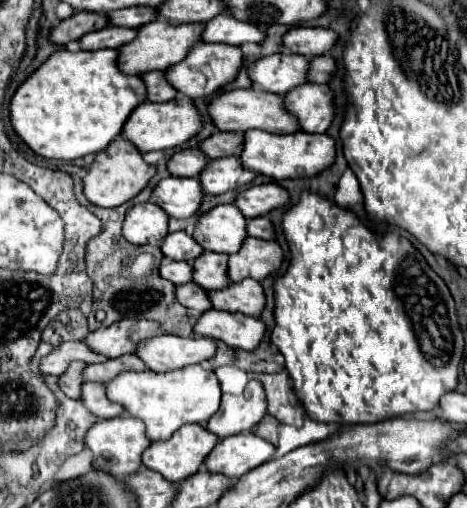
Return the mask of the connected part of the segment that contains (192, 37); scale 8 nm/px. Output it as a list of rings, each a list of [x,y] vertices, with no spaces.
[[[154,20],[140,26],[136,38],[118,48],[118,70],[124,74],[140,76],[144,72],[166,70],[178,64],[188,54],[188,50],[198,42],[198,28],[202,28],[202,24],[172,26],[172,24],[166,24],[166,20]]]

